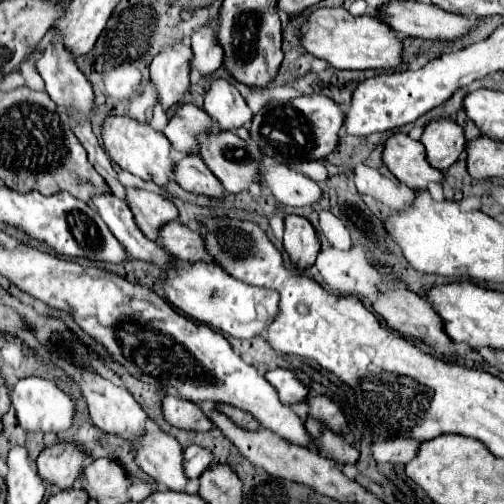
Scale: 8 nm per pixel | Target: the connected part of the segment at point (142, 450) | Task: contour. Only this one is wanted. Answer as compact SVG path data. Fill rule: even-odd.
M146 431L146 435L134 443L134 449L136 463L144 473L172 491L186 489L188 477L184 473L184 449L174 437L162 431Z

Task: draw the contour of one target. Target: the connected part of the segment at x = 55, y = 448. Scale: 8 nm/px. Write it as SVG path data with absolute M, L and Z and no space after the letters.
M56 443L52 447L46 447L38 459L38 473L46 483L56 485L58 489L70 489L80 479L80 473L84 473L84 459L88 453L80 449L74 443Z

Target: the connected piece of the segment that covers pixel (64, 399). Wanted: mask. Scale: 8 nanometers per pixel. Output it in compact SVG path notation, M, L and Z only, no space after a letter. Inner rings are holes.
M26 377L16 383L10 393L12 405L16 409L16 417L22 429L40 431L40 433L60 433L72 427L74 423L74 401L54 383L42 377Z

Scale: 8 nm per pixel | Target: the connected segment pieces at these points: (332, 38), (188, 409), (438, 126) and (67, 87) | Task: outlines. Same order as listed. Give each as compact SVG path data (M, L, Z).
M316 9L306 25L302 27L300 33L300 45L314 57L324 59L330 63L330 67L334 69L394 69L400 65L400 55L402 55L402 41L398 35L394 35L394 31L384 25L382 21L378 21L376 17L354 17L350 15L346 9Z
M166 395L162 401L162 409L164 409L164 419L180 429L186 431L208 431L212 429L210 419L202 413L202 409L188 401L188 399L178 399L178 397L170 397Z
M434 119L424 127L420 143L426 149L428 163L440 171L454 165L464 151L464 129L452 119Z
M48 31L48 35L44 37L44 47L40 51L40 57L36 59L36 69L42 75L42 79L46 83L46 91L48 91L48 95L52 97L52 101L56 105L64 105L68 109L78 109L80 115L90 117L90 113L92 113L92 99L94 99L92 85L88 83L84 73L76 67L74 55L68 53L68 49L54 35L54 31Z

